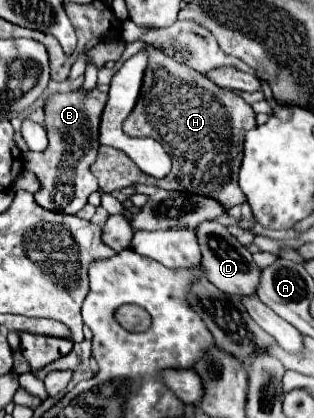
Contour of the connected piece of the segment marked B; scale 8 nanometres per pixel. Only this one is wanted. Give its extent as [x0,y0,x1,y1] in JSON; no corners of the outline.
[24,88,108,214]

